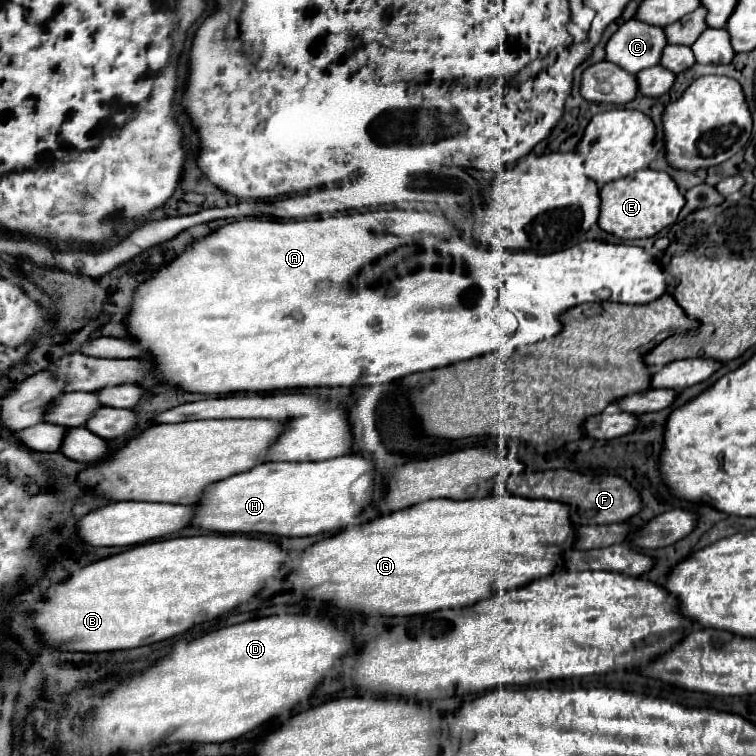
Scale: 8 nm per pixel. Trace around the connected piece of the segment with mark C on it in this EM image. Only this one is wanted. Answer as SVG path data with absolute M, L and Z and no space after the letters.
M638 20L624 22L606 42L604 60L622 66L628 74L656 66L666 46L664 30Z

